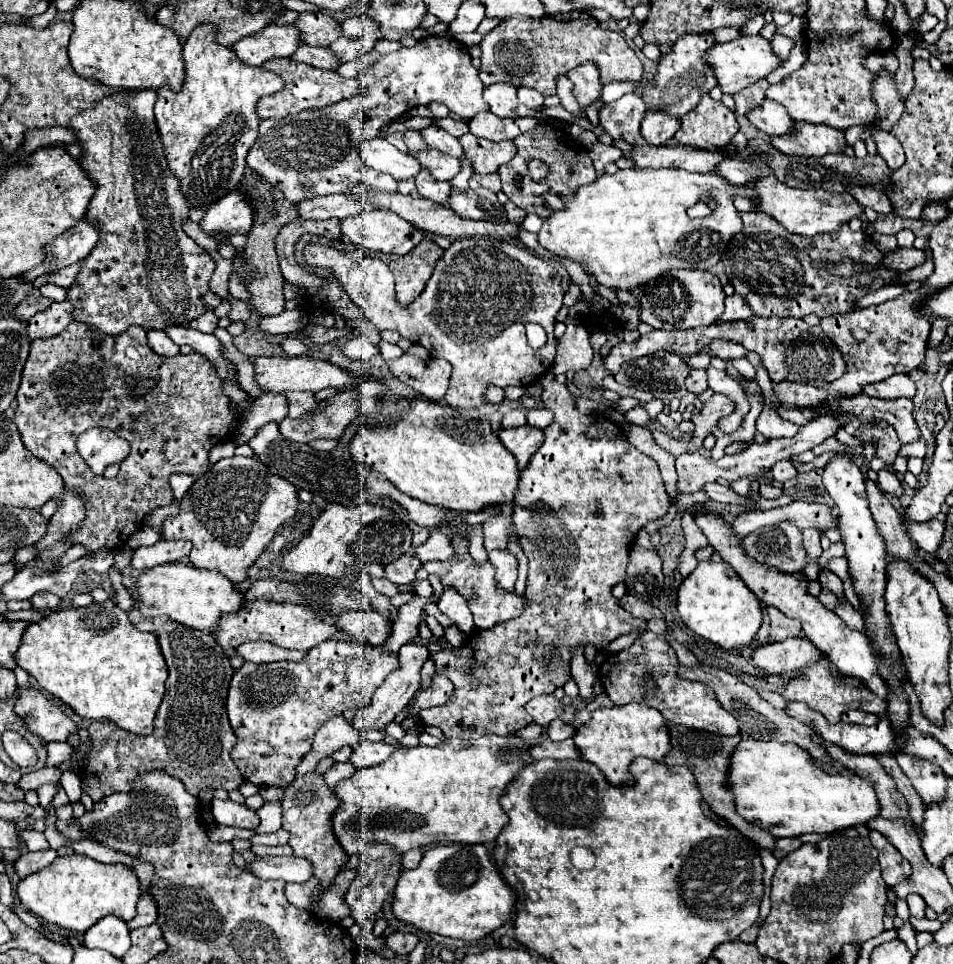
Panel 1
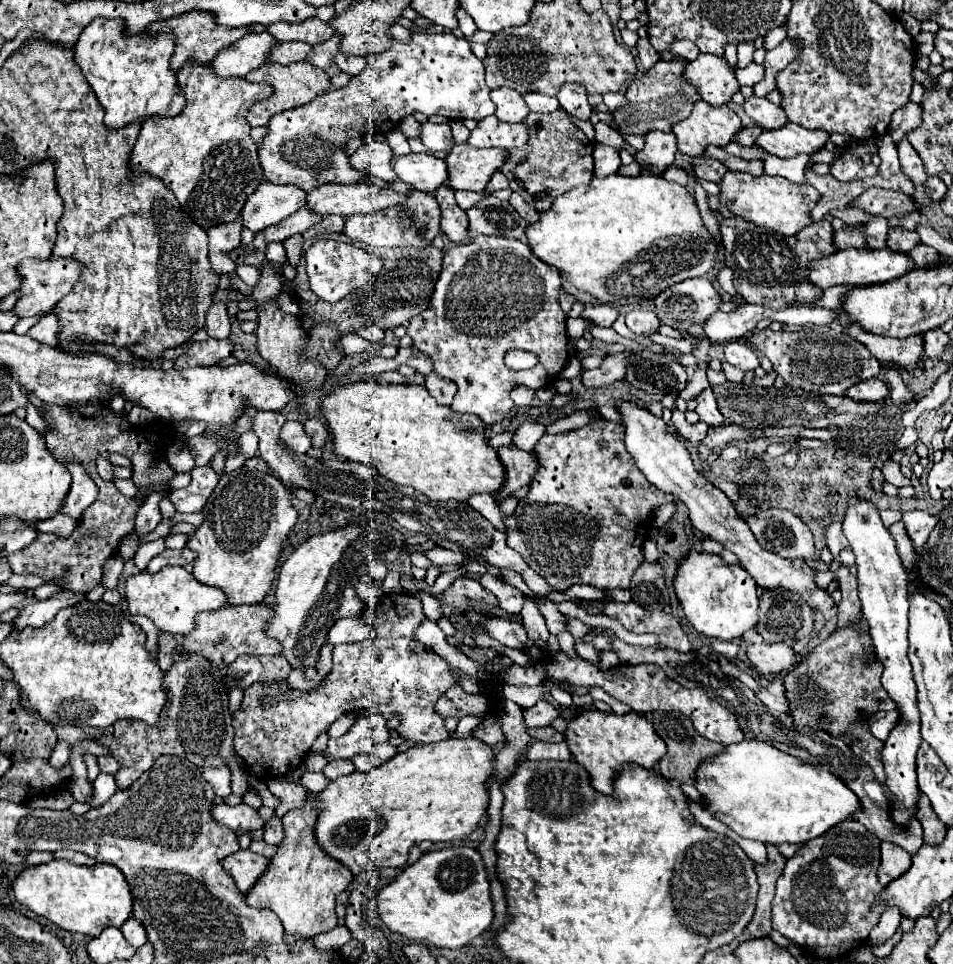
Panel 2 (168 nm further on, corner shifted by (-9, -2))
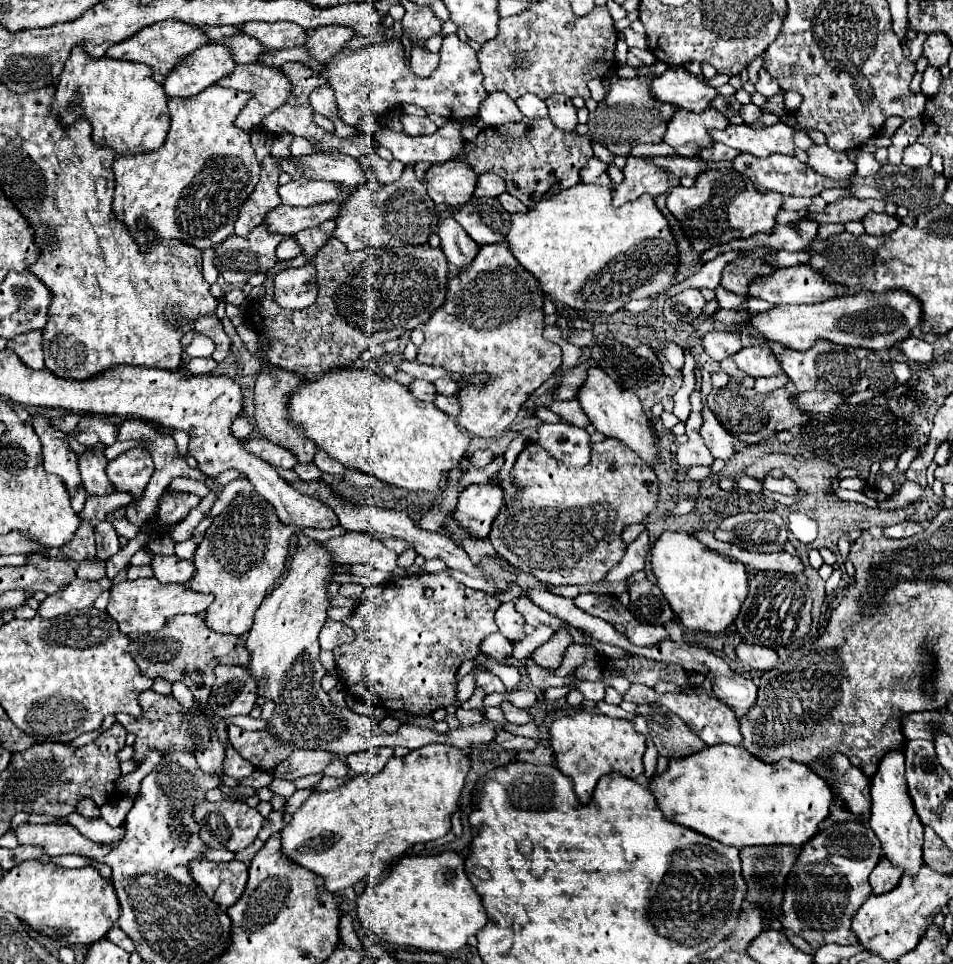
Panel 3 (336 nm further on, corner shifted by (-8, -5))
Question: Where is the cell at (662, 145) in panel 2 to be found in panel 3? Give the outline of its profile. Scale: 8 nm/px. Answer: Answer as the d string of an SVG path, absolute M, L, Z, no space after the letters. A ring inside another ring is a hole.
M651 155L649 157L629 157L623 173L625 173L625 179L621 185L615 187L615 193L613 193L613 205L617 207L621 203L641 197L643 193L657 197L669 189L667 171L661 171L657 165L653 165Z

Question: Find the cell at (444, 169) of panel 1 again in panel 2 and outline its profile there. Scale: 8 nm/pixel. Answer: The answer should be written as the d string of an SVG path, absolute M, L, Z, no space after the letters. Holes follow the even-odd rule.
M406 154L394 158L394 172L398 180L416 190L432 192L446 182L446 162L430 154Z

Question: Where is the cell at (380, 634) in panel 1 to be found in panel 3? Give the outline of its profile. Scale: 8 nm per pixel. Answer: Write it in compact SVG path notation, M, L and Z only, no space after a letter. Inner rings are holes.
M331 619L325 621L325 625L319 633L321 649L327 649L327 651L333 651L341 643L351 643L353 639L355 639L355 633L345 623L337 623L337 621L331 621Z

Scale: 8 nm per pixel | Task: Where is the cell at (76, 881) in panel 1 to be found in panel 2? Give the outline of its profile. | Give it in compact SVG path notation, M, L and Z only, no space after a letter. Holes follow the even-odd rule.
M52 860L48 864L26 866L10 884L14 900L60 926L96 938L106 926L122 926L132 916L132 894L122 872L112 864L76 866L68 860Z

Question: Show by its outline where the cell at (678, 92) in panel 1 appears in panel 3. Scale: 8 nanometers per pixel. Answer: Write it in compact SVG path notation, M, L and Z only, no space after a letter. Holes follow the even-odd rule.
M641 75L641 77L635 77L635 79L615 79L609 85L605 101L599 103L597 111L589 113L589 121L587 121L589 137L595 143L605 145L613 155L629 155L629 149L635 147L635 145L639 145L639 143L661 143L663 137L665 137L665 131L667 131L667 123L673 117L677 105L669 105L665 101L659 101L653 95L653 91L651 91L653 79L655 79L655 75Z

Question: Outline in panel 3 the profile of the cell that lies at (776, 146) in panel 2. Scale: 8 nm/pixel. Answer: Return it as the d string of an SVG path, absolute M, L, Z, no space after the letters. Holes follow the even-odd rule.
M783 121L767 129L751 129L749 125L729 125L725 131L713 131L713 139L741 153L751 153L759 159L773 153L795 155L795 129Z

